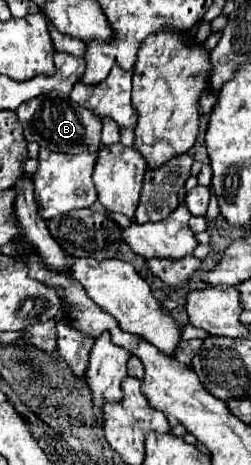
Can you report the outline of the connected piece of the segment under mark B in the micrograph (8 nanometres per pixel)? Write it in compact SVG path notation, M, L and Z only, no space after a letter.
M52 91L40 97L30 99L28 103L22 103L16 111L22 127L24 127L24 137L26 141L36 141L40 147L46 147L50 151L62 151L62 153L80 153L82 149L100 147L100 131L102 131L102 121L100 117L82 107L74 105L68 95Z

